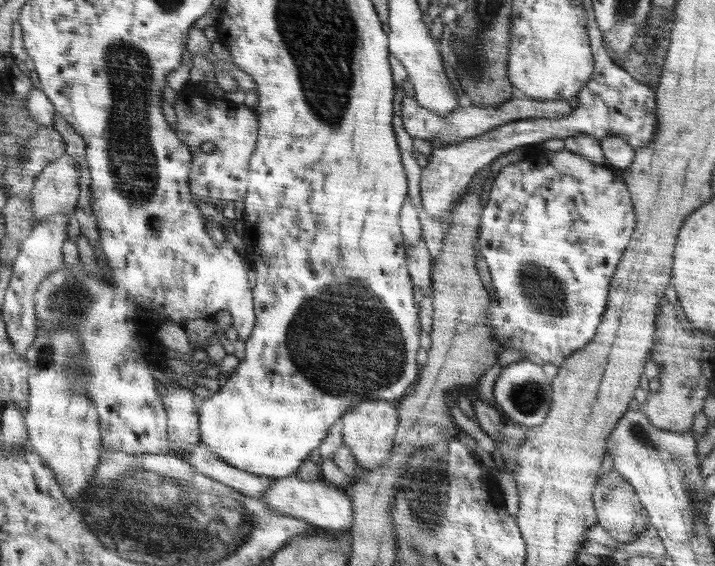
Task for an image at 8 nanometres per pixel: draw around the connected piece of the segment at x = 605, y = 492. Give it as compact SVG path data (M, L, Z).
M601 478L593 505L598 506L598 524L619 541L632 542L644 533L649 514L633 486L616 486Z

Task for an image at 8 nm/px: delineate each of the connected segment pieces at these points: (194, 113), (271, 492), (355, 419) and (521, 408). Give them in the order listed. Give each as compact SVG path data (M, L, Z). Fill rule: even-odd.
M200 92L182 94L174 105L179 116L178 126L175 125L174 128L178 130L182 142L186 142L196 154L194 170L190 176L194 202L210 202L216 206L224 200L228 200L226 204L243 201L248 189L248 162L258 140L258 115L253 108ZM208 142L216 142L214 152L202 150L202 146Z
M295 474L277 478L273 485L258 497L263 498L267 506L275 512L301 518L324 529L348 531L353 525L353 506L349 491L332 486L325 480L300 480Z
M366 400L354 406L340 420L343 422L343 445L352 451L359 466L372 470L389 457L396 441L396 426L399 425L396 404L386 400Z
M522 358L517 362L502 367L493 386L493 396L502 410L524 428L540 426L552 408L553 384L546 378L541 363L535 359Z

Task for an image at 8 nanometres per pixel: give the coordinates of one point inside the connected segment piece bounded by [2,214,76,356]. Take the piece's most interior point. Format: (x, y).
(41, 255)

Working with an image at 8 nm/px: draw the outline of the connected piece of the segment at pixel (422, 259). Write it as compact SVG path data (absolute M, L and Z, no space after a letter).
M422 239L418 244L411 245L408 254L408 265L413 285L422 290L424 297L432 298L431 284L434 259L428 253L425 240Z

